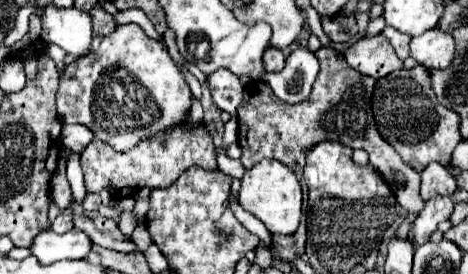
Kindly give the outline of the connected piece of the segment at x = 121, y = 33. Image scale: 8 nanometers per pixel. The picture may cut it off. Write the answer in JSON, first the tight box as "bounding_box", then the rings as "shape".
{"bounding_box":[56,24,192,152],"shape":[[[138,24],[118,26],[110,36],[102,38],[98,50],[66,66],[66,76],[60,82],[56,100],[62,122],[66,120],[66,124],[82,124],[90,128],[102,142],[110,144],[118,152],[126,152],[138,146],[142,138],[152,138],[162,130],[172,130],[176,124],[186,122],[192,108],[192,92],[166,46],[160,40],[146,36]]]}

